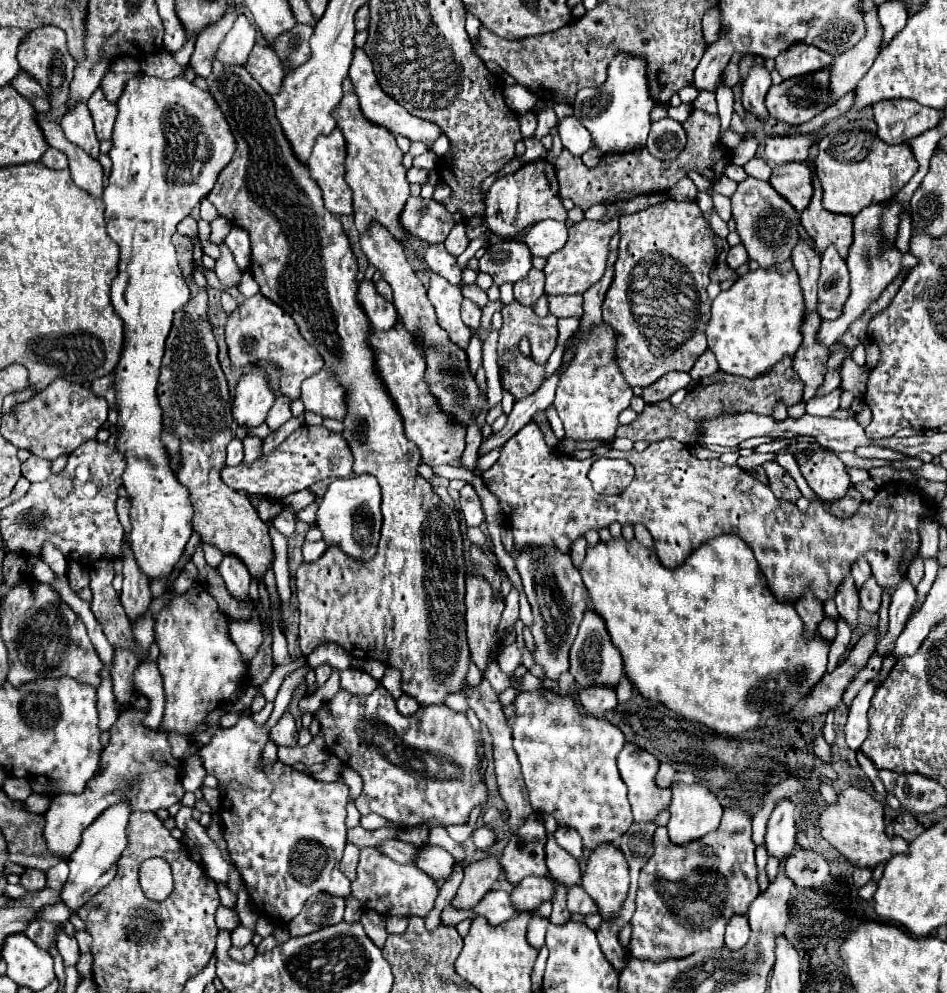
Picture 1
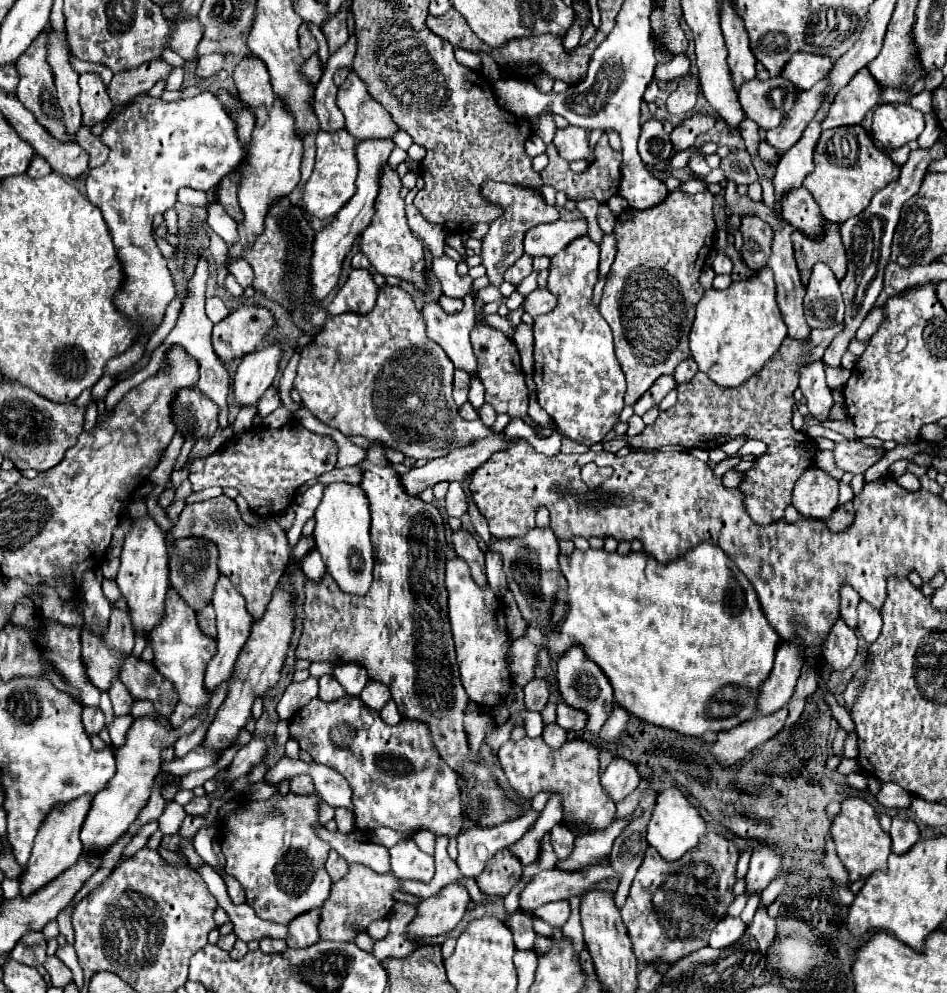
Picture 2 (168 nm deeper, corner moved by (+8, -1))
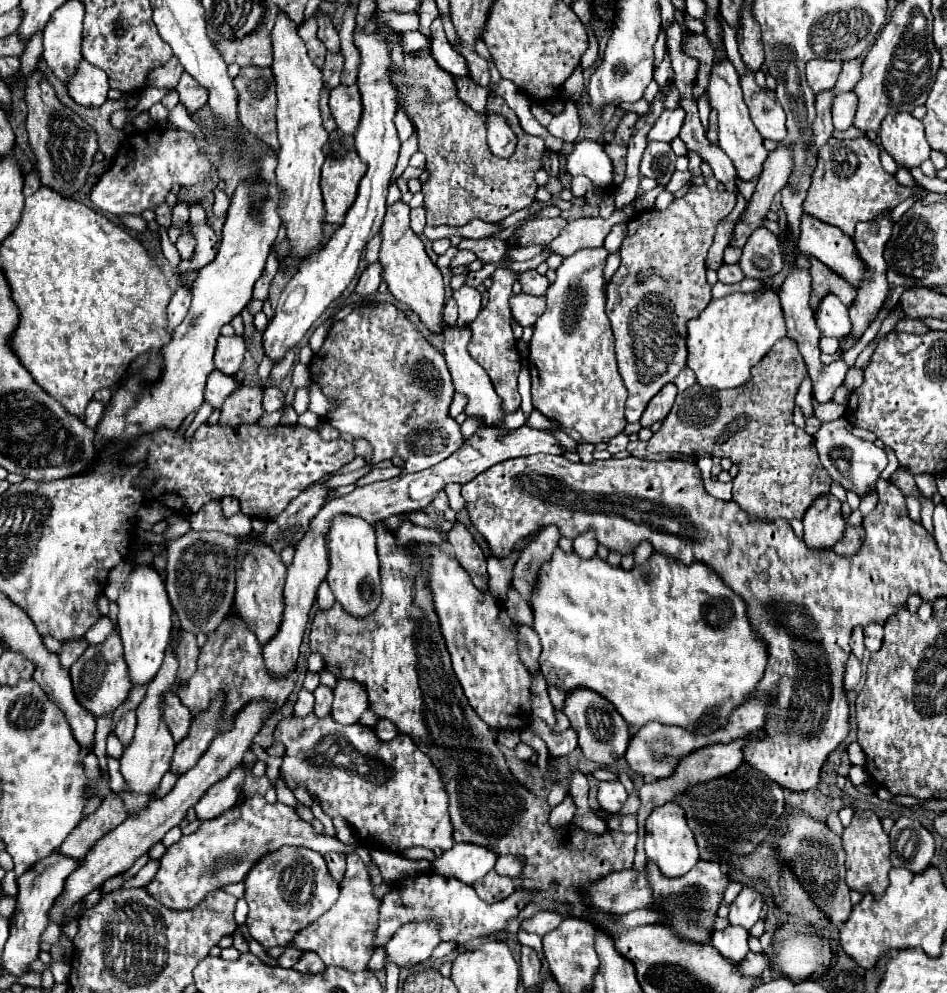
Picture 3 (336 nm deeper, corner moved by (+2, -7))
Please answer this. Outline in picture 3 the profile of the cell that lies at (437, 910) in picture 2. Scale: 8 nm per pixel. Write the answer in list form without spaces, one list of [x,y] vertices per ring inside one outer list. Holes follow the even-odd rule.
[[[434,922],[406,924],[406,928],[400,928],[384,946],[386,960],[400,968],[412,968],[426,962],[438,944],[438,926]]]

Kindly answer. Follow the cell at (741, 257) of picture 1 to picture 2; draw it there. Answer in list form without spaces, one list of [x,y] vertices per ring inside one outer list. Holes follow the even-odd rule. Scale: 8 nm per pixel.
[[[716,252],[716,258],[714,258],[714,262],[712,262],[712,270],[716,272],[716,274],[730,274],[732,272],[732,260],[724,254],[724,252]]]

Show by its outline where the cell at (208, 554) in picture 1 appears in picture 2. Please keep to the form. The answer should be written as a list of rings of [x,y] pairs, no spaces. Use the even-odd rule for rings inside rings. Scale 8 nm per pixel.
[[[180,538],[176,548],[170,548],[170,582],[196,612],[212,600],[212,590],[218,576],[218,550],[214,542],[208,542],[206,538]]]

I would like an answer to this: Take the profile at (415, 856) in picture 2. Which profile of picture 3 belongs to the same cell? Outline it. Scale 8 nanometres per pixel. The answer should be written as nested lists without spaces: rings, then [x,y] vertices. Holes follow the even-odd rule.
[[[422,874],[416,878],[414,884],[416,884],[416,890],[412,890],[414,896],[408,896],[410,906],[406,906],[406,910],[384,910],[384,908],[378,910],[380,918],[376,926],[374,948],[386,946],[386,942],[396,934],[396,930],[410,922],[434,920],[440,928],[442,942],[456,942],[456,946],[464,946],[474,938],[496,936],[500,932],[506,932],[508,920],[518,916],[518,908],[516,908],[516,902],[520,900],[518,892],[496,904],[486,904],[484,900],[480,900],[472,886],[462,884],[460,880],[454,880],[454,878],[444,878],[438,874]]]

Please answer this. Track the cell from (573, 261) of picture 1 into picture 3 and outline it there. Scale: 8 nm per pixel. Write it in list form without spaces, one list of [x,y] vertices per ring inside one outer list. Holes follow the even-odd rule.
[[[590,248],[576,252],[574,256],[564,258],[556,270],[556,280],[546,292],[546,310],[536,320],[534,334],[530,340],[528,368],[532,378],[532,406],[542,412],[546,418],[560,422],[570,432],[578,432],[582,442],[608,442],[620,434],[626,426],[624,402],[626,388],[622,384],[616,358],[614,358],[614,334],[610,330],[610,320],[604,312],[604,266],[606,266],[606,248]]]

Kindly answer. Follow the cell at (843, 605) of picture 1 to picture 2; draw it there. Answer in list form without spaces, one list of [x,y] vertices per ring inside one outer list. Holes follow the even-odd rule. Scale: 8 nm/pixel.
[[[838,618],[826,636],[822,658],[830,664],[832,670],[844,670],[854,660],[856,648],[858,648],[856,630],[850,628],[842,618]]]

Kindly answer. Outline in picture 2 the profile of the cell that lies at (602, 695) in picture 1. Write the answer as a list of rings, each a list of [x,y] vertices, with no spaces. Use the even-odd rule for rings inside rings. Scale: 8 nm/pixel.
[[[560,702],[556,708],[556,724],[560,724],[564,730],[582,730],[588,722],[588,714],[578,708],[570,708],[566,702]]]

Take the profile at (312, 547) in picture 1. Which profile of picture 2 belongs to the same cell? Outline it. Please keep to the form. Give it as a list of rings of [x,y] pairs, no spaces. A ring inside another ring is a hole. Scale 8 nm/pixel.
[[[310,550],[302,558],[302,570],[304,570],[306,578],[312,578],[312,580],[320,580],[326,574],[326,566],[324,566],[322,556],[320,556],[318,550]]]

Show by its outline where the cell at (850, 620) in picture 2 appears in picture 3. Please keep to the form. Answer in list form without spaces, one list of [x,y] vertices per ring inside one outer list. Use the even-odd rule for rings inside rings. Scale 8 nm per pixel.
[[[854,628],[852,632],[852,638],[850,638],[850,646],[852,646],[852,654],[862,660],[862,654],[864,654],[864,642],[862,642],[862,628]]]

